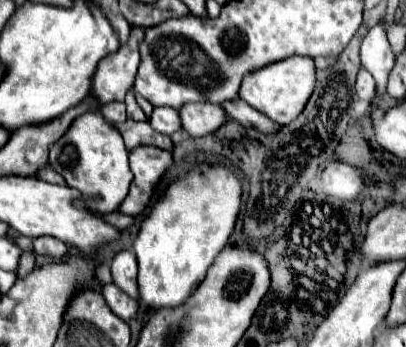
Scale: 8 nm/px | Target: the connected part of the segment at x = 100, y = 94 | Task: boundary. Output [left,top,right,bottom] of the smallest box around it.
[92,27,144,105]

